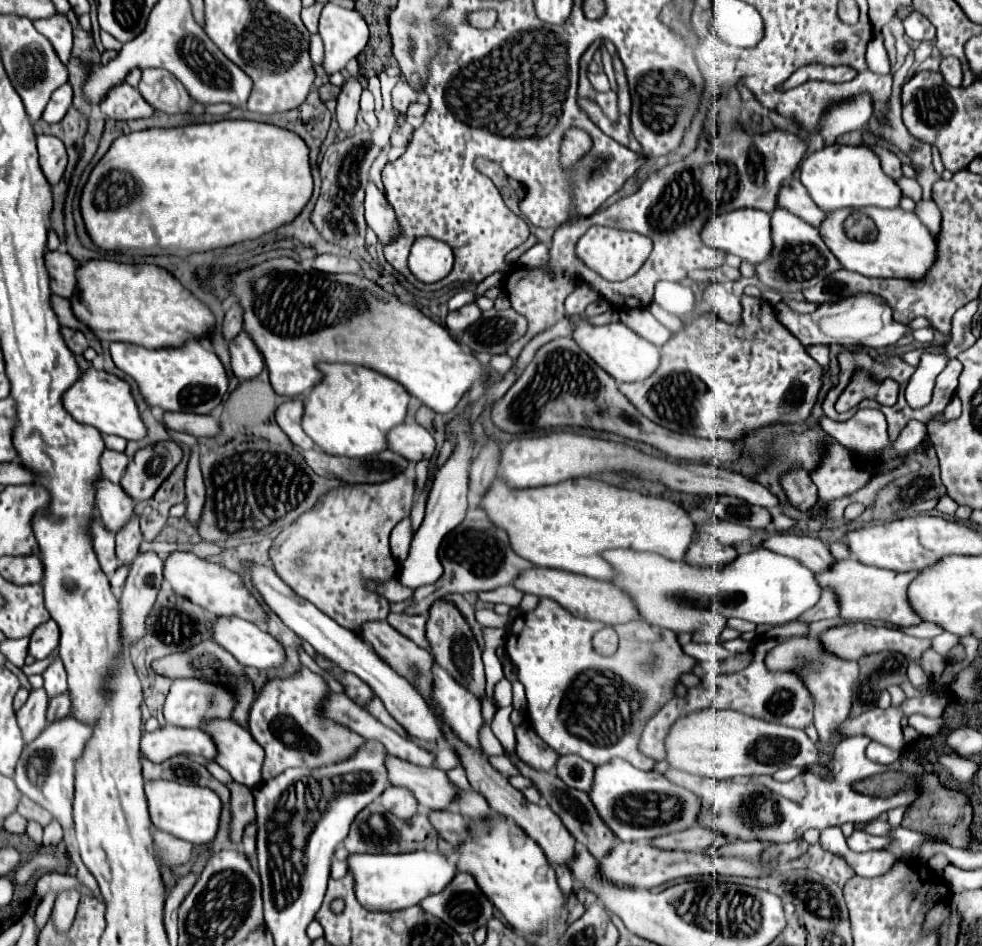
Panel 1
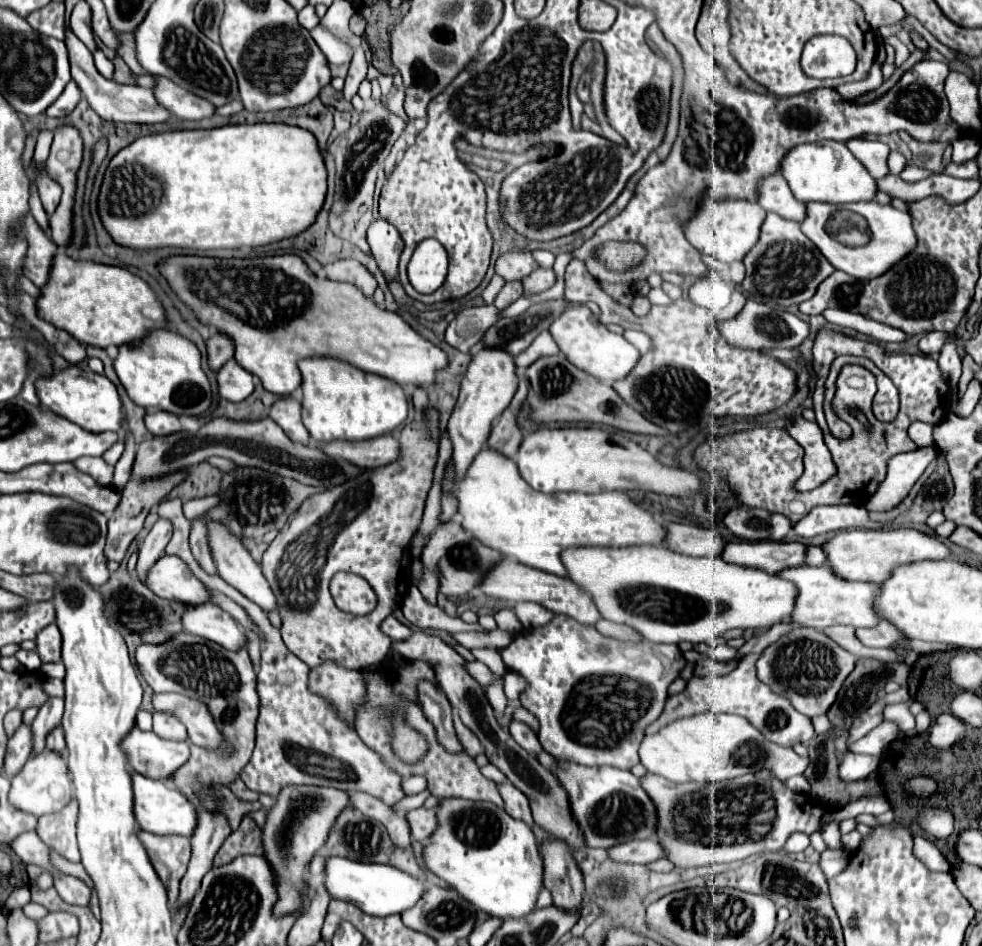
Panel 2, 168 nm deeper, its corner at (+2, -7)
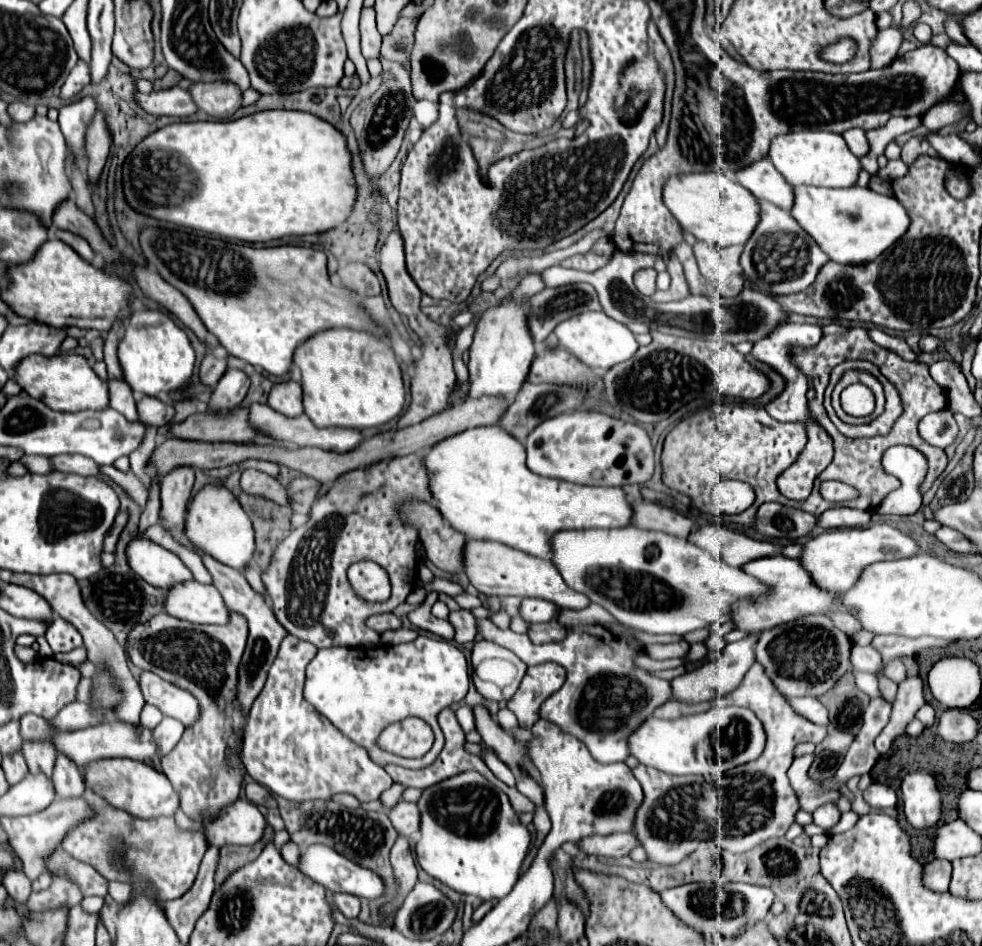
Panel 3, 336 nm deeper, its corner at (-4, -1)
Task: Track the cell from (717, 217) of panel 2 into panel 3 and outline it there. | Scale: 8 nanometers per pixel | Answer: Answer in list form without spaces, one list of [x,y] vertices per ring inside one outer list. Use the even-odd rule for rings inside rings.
[[[719,171],[671,175],[663,185],[663,203],[685,231],[715,247],[745,245],[757,225],[759,201],[733,177]]]

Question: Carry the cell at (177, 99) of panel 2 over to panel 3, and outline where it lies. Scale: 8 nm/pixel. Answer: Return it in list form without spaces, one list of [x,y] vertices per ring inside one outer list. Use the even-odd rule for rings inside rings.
[[[227,81],[217,83],[197,83],[189,89],[199,109],[207,111],[211,117],[231,117],[241,107],[243,91]]]

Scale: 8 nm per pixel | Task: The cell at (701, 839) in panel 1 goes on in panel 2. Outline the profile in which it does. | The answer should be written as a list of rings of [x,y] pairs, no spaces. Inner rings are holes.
[[[643,839],[643,841],[629,841],[621,843],[619,847],[609,849],[611,859],[615,861],[627,861],[627,863],[641,863],[649,865],[657,859],[667,857],[667,851],[661,847],[657,839]]]

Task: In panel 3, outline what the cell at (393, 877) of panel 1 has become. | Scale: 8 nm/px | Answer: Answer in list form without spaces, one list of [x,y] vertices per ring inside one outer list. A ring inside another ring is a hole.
[[[309,845],[301,857],[299,857],[299,865],[297,869],[311,877],[313,881],[317,881],[319,885],[323,885],[325,889],[333,891],[333,893],[351,893],[357,897],[365,897],[365,899],[377,899],[379,895],[383,895],[385,887],[383,887],[383,879],[375,873],[371,873],[369,869],[363,869],[359,865],[355,865],[353,861],[347,861],[343,855],[335,853],[331,847],[327,845]]]

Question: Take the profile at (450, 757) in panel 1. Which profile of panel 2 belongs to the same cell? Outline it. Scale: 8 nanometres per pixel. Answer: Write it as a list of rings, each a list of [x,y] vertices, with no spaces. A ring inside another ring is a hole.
[[[413,775],[405,779],[405,791],[409,791],[409,795],[415,795],[419,791],[423,791],[427,787],[427,779],[421,775]]]

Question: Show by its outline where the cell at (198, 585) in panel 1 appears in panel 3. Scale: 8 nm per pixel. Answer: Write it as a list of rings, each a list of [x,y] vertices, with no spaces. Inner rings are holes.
[[[139,535],[133,537],[127,543],[125,551],[127,551],[129,567],[153,587],[169,589],[175,583],[193,579],[191,571],[175,553],[163,549],[161,545],[145,537],[139,537]]]

